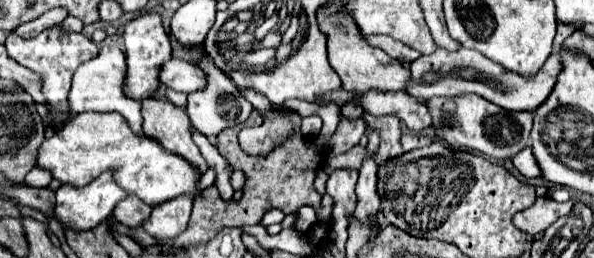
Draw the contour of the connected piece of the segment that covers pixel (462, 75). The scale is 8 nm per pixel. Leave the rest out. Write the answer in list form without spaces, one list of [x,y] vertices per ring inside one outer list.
[[[461,47],[457,53],[445,53],[445,49],[437,49],[435,53],[423,55],[411,63],[411,79],[407,81],[405,89],[413,97],[421,97],[425,101],[437,95],[453,97],[453,93],[477,93],[507,111],[535,111],[551,95],[561,69],[561,57],[557,51],[547,57],[543,67],[535,75],[523,77],[499,67],[473,49]]]

